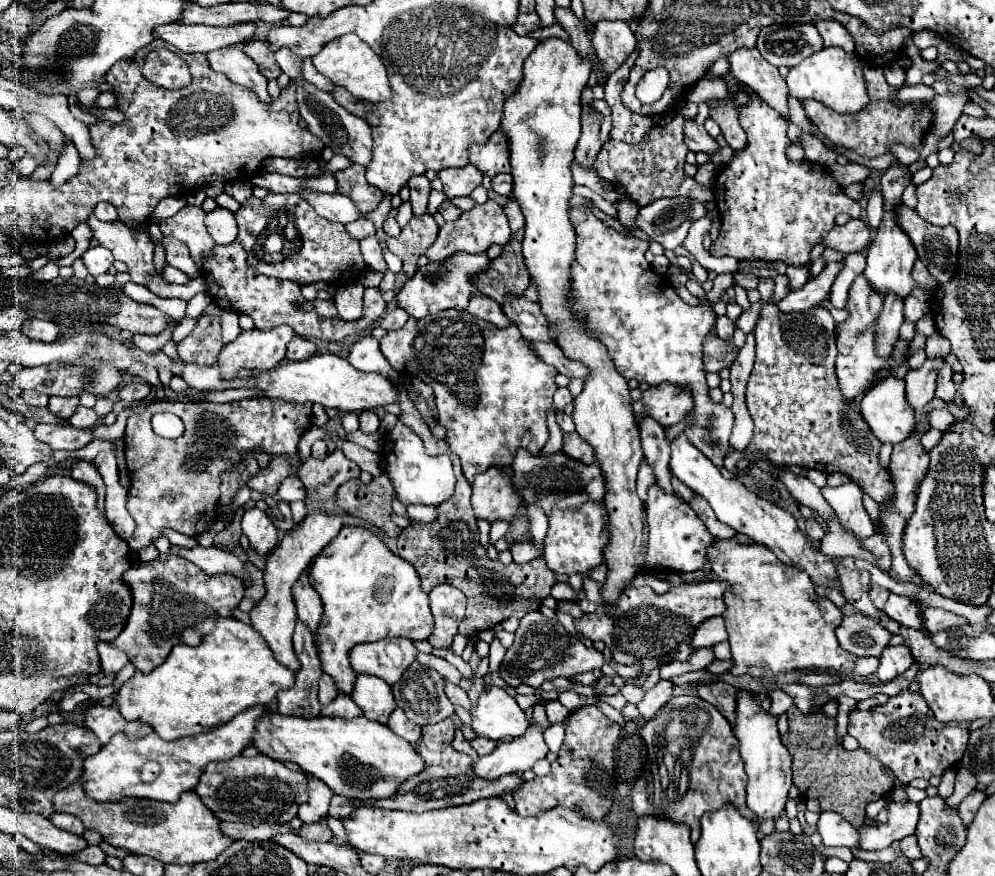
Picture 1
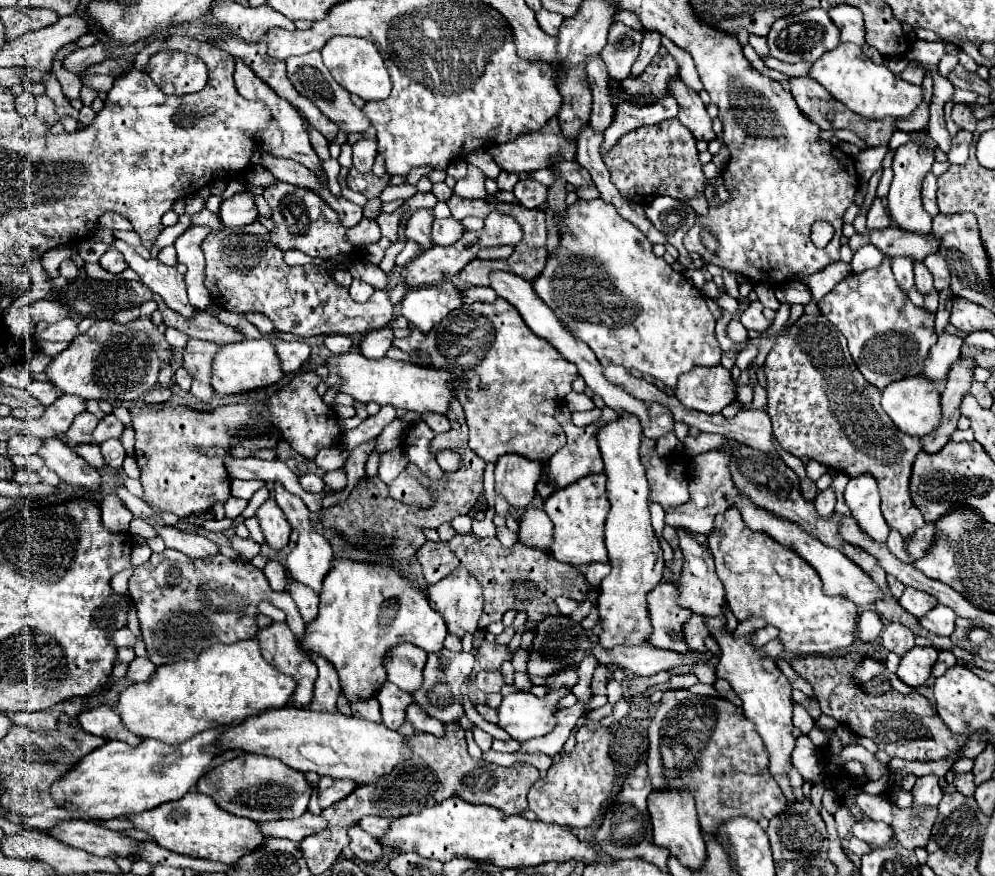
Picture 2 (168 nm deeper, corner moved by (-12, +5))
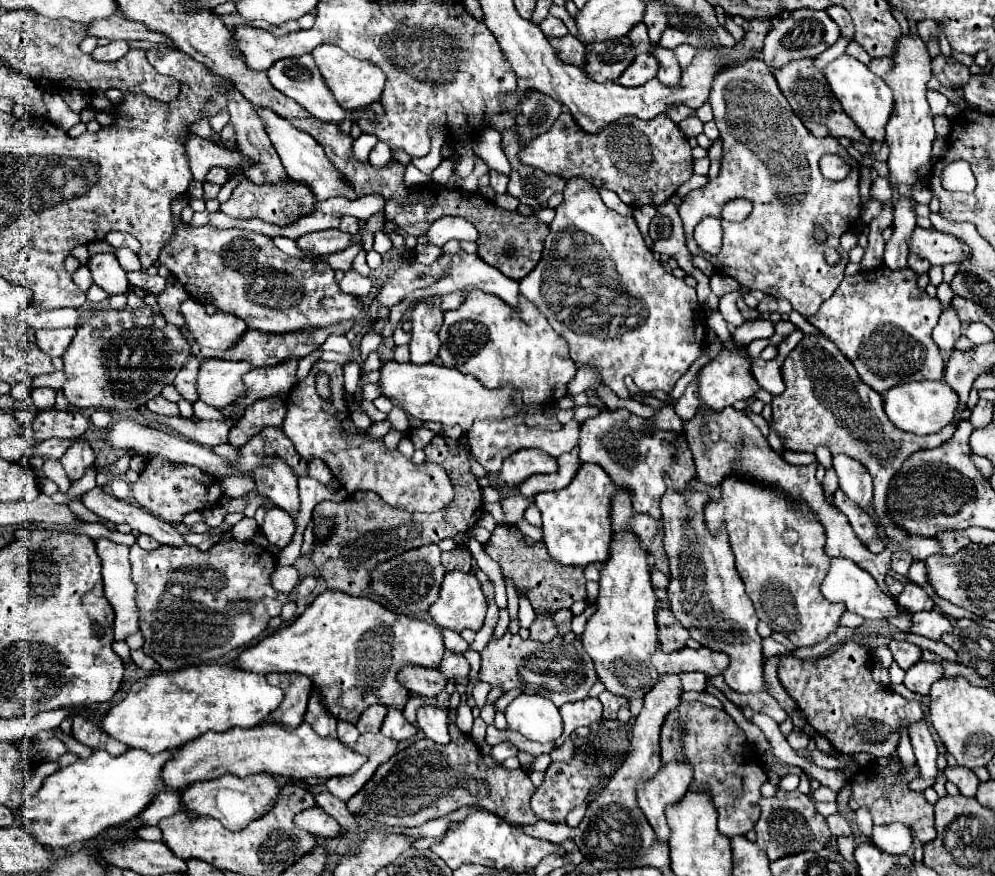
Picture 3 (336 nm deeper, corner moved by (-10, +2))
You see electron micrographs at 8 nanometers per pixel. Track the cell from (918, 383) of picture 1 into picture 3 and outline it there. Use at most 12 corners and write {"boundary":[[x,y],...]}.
{"boundary":[[952,306],[942,312],[932,338],[942,354],[954,350],[960,320]]}

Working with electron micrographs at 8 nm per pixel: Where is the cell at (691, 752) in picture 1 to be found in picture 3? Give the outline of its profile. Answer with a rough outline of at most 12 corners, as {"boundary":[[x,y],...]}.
{"boundary":[[680,702],[660,732],[662,766],[694,768],[718,832],[760,818],[766,772],[720,708]]}

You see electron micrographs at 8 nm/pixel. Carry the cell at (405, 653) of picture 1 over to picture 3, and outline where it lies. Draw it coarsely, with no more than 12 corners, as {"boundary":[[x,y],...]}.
{"boundary":[[406,664],[398,682],[428,698],[446,686],[436,668]]}

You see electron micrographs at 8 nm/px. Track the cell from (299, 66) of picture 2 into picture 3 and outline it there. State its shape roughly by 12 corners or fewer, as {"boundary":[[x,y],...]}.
{"boundary":[[310,54],[276,62],[272,86],[322,122],[344,122],[348,110]]}

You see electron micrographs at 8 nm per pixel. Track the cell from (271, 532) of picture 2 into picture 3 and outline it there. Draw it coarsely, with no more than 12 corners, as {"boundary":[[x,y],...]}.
{"boundary":[[276,506],[266,512],[260,532],[278,548],[292,540],[292,516]]}

